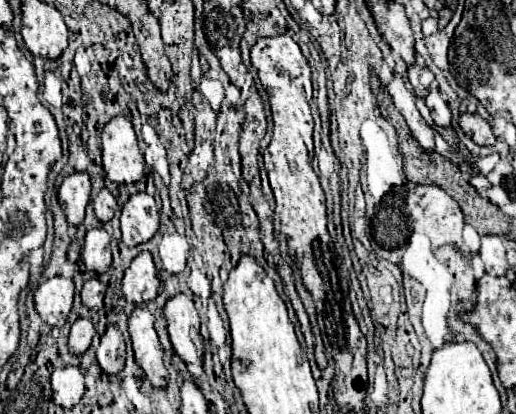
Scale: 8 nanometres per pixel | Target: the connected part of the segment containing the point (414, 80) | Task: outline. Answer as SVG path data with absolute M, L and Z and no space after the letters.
M420 59L412 67L408 67L408 79L410 79L416 95L420 99L426 99L428 89L430 89L430 83L434 81L434 75L432 75L432 71Z

